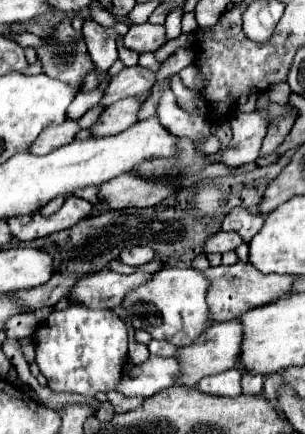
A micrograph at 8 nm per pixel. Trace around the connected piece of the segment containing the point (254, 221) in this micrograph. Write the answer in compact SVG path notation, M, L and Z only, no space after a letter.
M236 207L224 217L220 229L222 231L236 231L242 235L242 239L246 243L250 243L254 233L262 227L264 219L266 219L266 215L262 215L262 213L250 213L246 207Z

